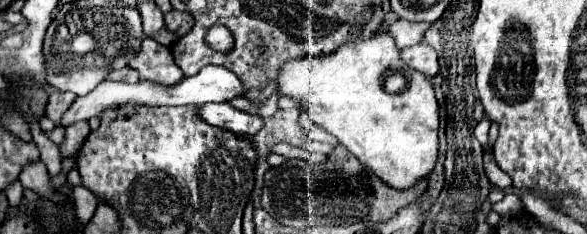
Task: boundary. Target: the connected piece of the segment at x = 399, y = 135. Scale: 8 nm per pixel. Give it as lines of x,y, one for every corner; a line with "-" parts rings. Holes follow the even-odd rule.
386,31
376,33
368,41
358,43
346,43
338,53
332,53
330,57
306,57
298,61
288,61
280,69
278,77
278,93
296,97
302,107
308,111
310,119
334,135
362,165
368,165
382,183
386,183
392,189
404,191
418,181
426,179
438,161
438,103
434,97
434,89
430,79
426,79
422,73
412,71
406,67
400,59
400,49
396,49
394,41
386,37
-
388,71
402,71
404,77
408,77
408,87
402,93
386,93
384,81

